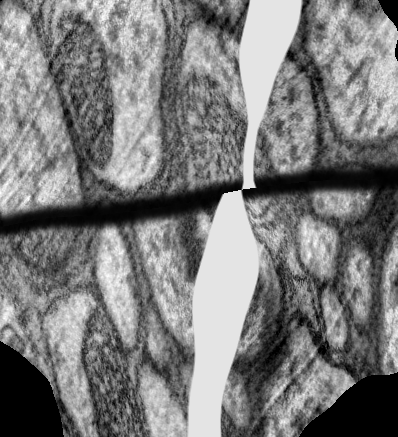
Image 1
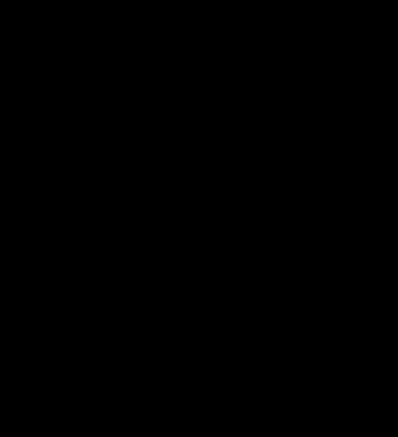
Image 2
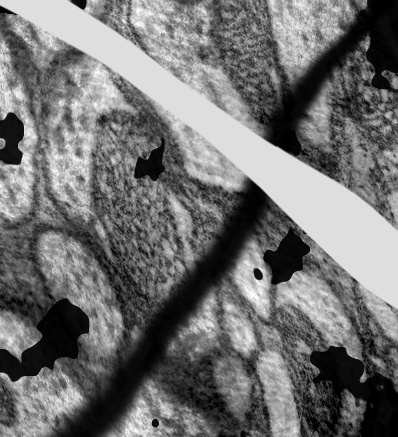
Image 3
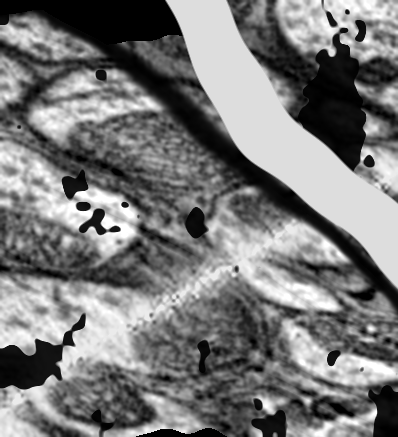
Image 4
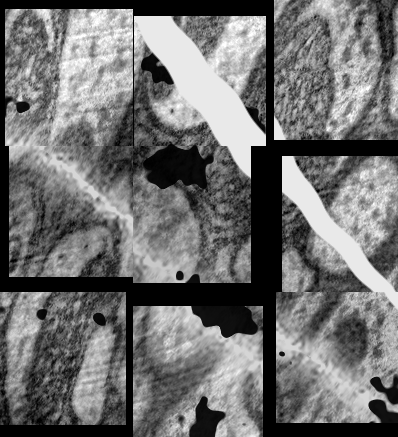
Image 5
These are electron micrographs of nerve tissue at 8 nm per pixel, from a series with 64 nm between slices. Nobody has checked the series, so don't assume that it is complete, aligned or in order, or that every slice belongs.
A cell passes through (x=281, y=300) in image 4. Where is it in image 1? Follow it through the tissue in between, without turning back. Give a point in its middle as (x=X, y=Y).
(x=118, y=286)

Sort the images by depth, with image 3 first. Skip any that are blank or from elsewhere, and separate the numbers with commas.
3, 5, 1, 4

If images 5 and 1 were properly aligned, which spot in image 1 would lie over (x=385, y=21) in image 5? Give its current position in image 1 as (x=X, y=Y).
(x=297, y=54)

